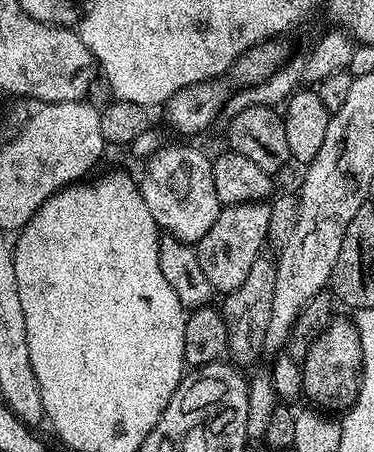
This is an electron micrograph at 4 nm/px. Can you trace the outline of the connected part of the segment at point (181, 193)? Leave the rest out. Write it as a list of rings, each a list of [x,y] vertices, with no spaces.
[[[166,148],[147,157],[145,164],[148,165],[144,168],[144,177],[139,177],[138,187],[161,233],[195,246],[200,243],[206,230],[214,226],[214,218],[218,218],[222,207],[218,194],[214,194],[212,160],[204,157],[196,148]]]

